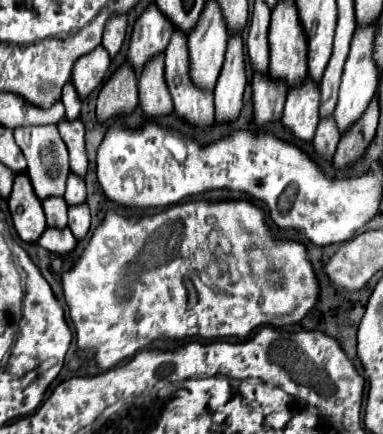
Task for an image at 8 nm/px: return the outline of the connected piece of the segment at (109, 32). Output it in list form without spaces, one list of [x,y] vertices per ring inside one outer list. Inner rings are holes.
[[[111,16],[109,24],[105,24],[101,44],[111,54],[111,58],[119,52],[119,48],[123,44],[123,38],[125,38],[125,30],[127,30],[127,16]]]

